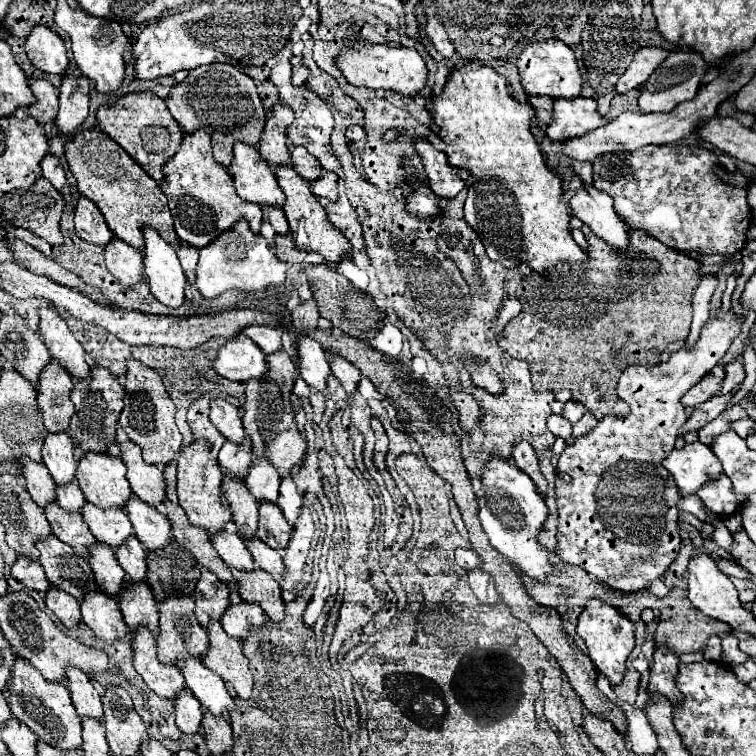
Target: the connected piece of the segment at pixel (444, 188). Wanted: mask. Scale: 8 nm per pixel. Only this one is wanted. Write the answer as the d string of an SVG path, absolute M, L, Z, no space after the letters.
M417 141L417 151L423 157L429 187L433 189L433 193L437 197L453 199L465 187L469 171L451 167L447 161L447 155L443 151L437 151L427 141Z

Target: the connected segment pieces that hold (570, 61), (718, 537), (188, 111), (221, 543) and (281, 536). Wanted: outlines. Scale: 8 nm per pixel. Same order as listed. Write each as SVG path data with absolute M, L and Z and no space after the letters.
M547 39L527 45L517 59L517 67L521 73L521 85L529 95L549 95L553 99L575 99L581 95L583 77L577 65L577 57L573 49L561 39Z
M719 521L719 523L715 523L715 533L713 533L713 539L717 541L717 545L719 547L723 547L723 549L729 549L731 547L731 543L733 543L733 535L727 531L727 527Z
M221 63L201 65L189 71L187 79L171 89L167 97L167 107L185 133L195 129L205 129L211 135L213 157L219 165L227 169L233 159L233 143L243 141L255 147L261 139L261 131L267 119L265 107L257 95L253 79L241 73L237 67Z
M215 533L211 535L211 543L215 547L215 551L219 553L219 557L233 569L249 573L255 571L255 563L253 557L249 555L243 539L235 533Z
M259 503L259 529L257 537L273 549L285 549L293 529L287 525L281 509L273 503Z

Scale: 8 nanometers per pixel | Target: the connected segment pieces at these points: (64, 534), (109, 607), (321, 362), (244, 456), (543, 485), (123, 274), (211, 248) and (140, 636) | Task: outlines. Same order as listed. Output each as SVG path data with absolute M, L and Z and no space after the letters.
M57 503L45 507L45 515L47 515L47 521L51 523L53 535L57 539L61 539L63 543L71 545L73 551L77 555L81 555L83 559L89 559L91 557L89 547L95 545L97 541L93 539L89 527L85 527L85 521L83 521L81 515L67 513L65 509L57 507Z
M89 593L81 603L83 623L95 633L95 637L103 643L121 641L127 635L127 627L123 615L119 611L117 601L103 593Z
M309 335L299 339L299 375L305 379L309 387L315 391L325 391L327 389L327 377L329 377L329 363L325 359L323 347L311 339Z
M245 439L241 445L225 441L225 445L219 451L221 471L233 479L245 479L245 473L249 473L251 463L253 463L253 453L249 439Z
M519 441L515 445L515 449L513 449L513 459L515 459L517 467L521 467L521 471L525 471L533 479L533 483L539 489L539 493L545 497L549 485L547 485L547 479L543 477L543 473L539 469L539 459L537 459L533 447L527 441Z
M113 239L105 247L107 269L123 287L135 287L143 281L143 253L121 239Z
M241 219L233 229L221 233L211 245L203 247L197 263L197 289L205 299L235 289L243 293L263 291L267 287L281 287L285 283L285 263L279 261L261 235L253 235L249 225Z
M139 629L133 635L133 653L135 653L135 669L147 683L151 691L155 691L163 699L175 699L181 691L185 691L185 679L177 667L163 665L157 659L157 641L149 635L147 629Z

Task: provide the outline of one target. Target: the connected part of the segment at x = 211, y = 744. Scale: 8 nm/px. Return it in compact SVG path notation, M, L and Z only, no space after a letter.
M205 713L201 725L203 725L203 737L213 755L223 755L231 751L233 735L231 735L231 725L225 723L225 719L215 719L213 715Z

